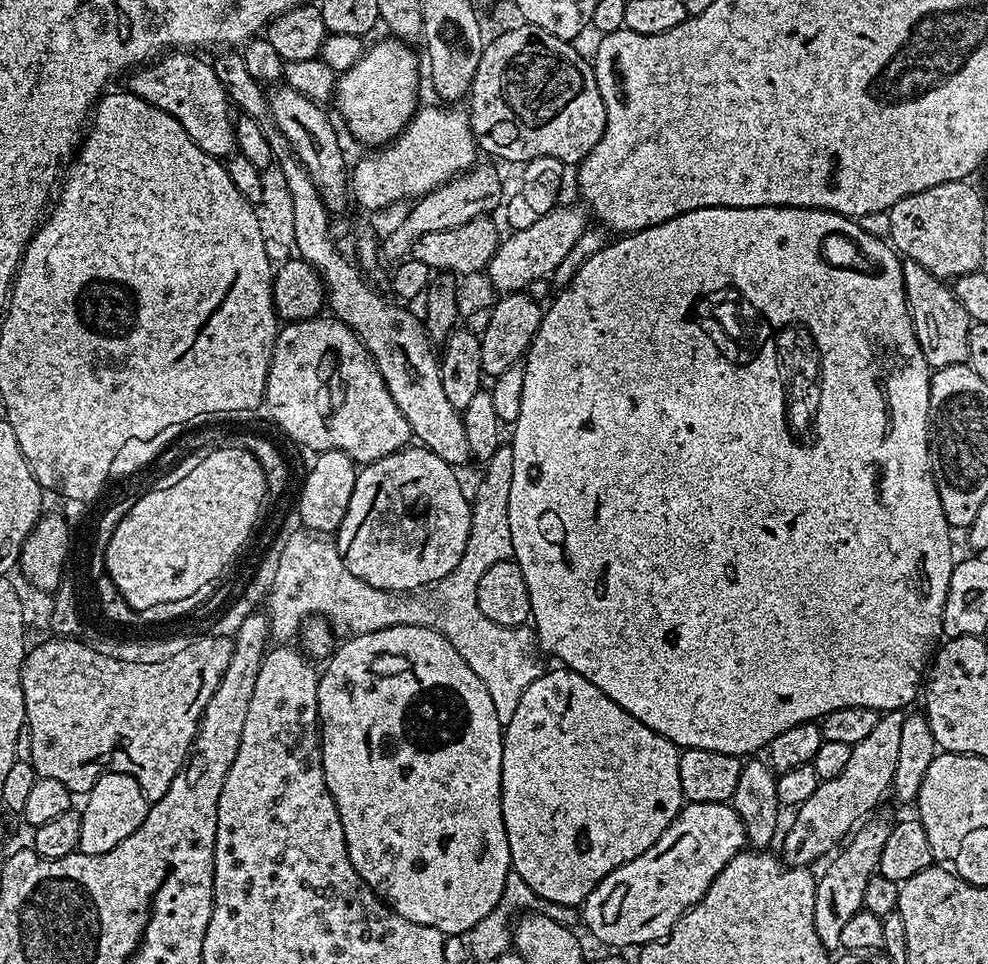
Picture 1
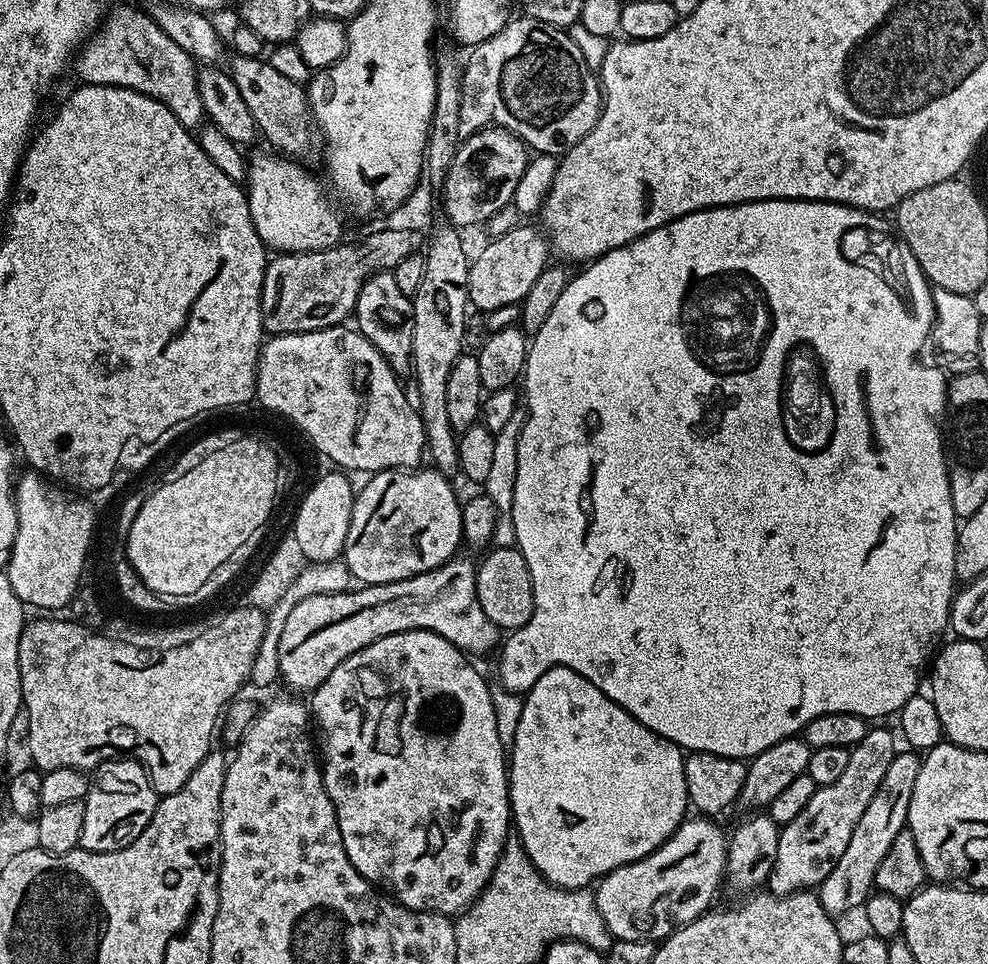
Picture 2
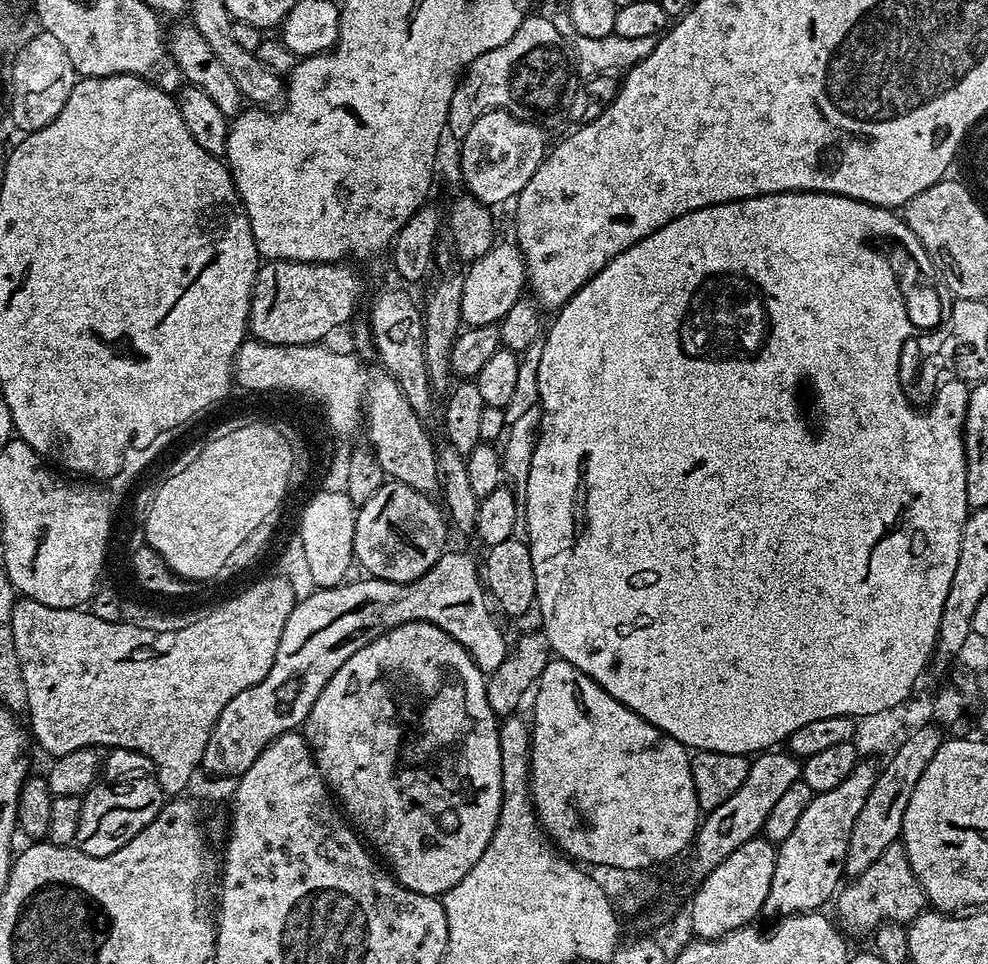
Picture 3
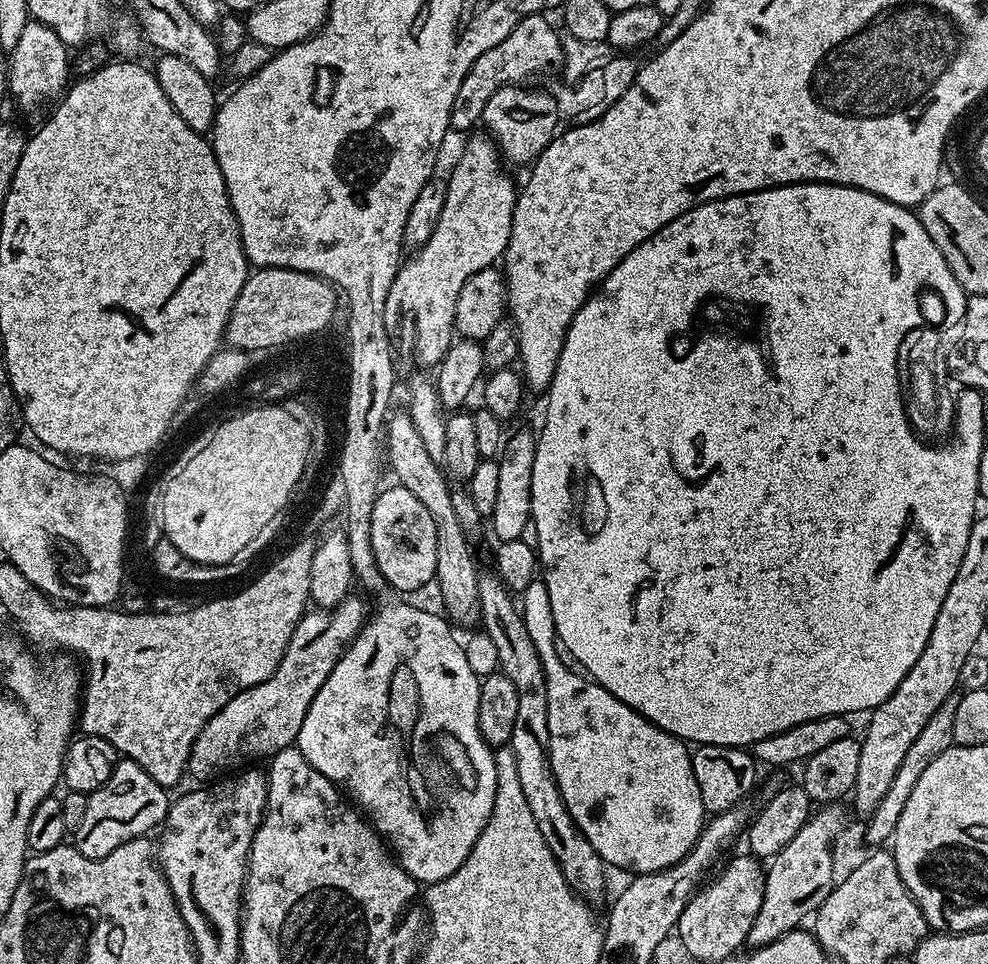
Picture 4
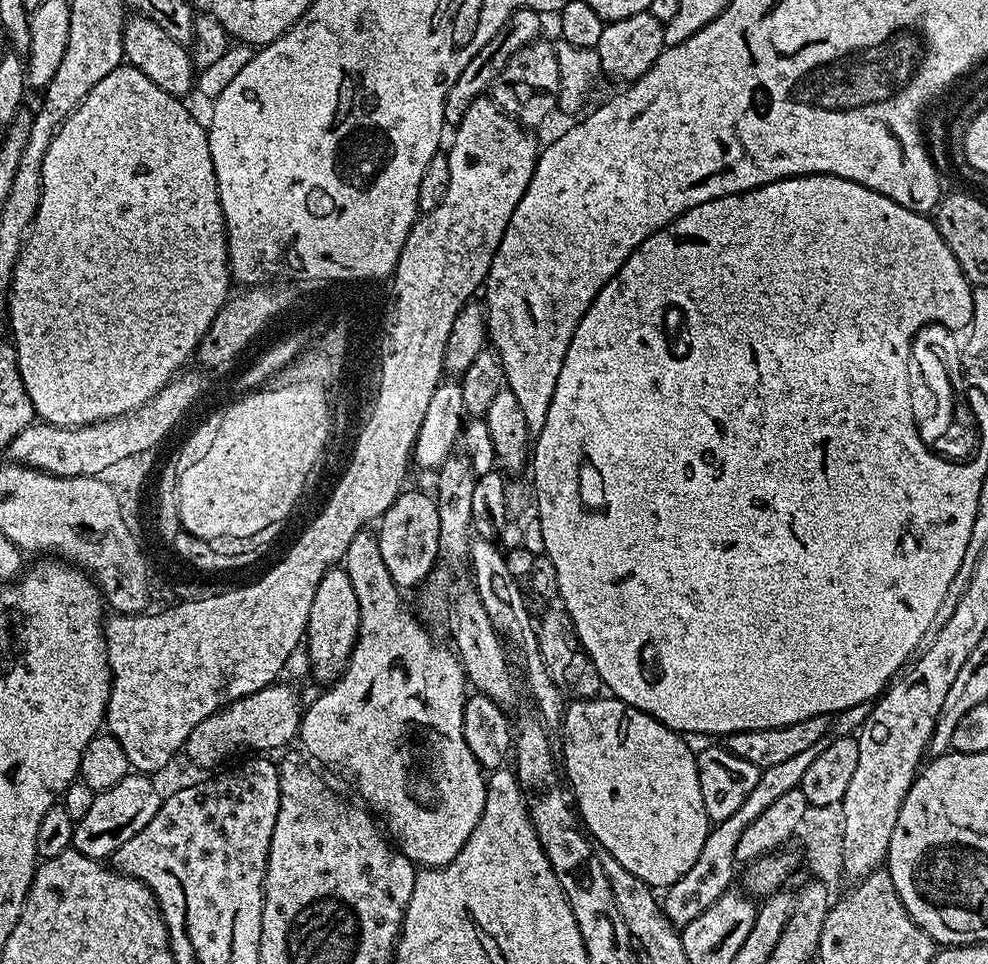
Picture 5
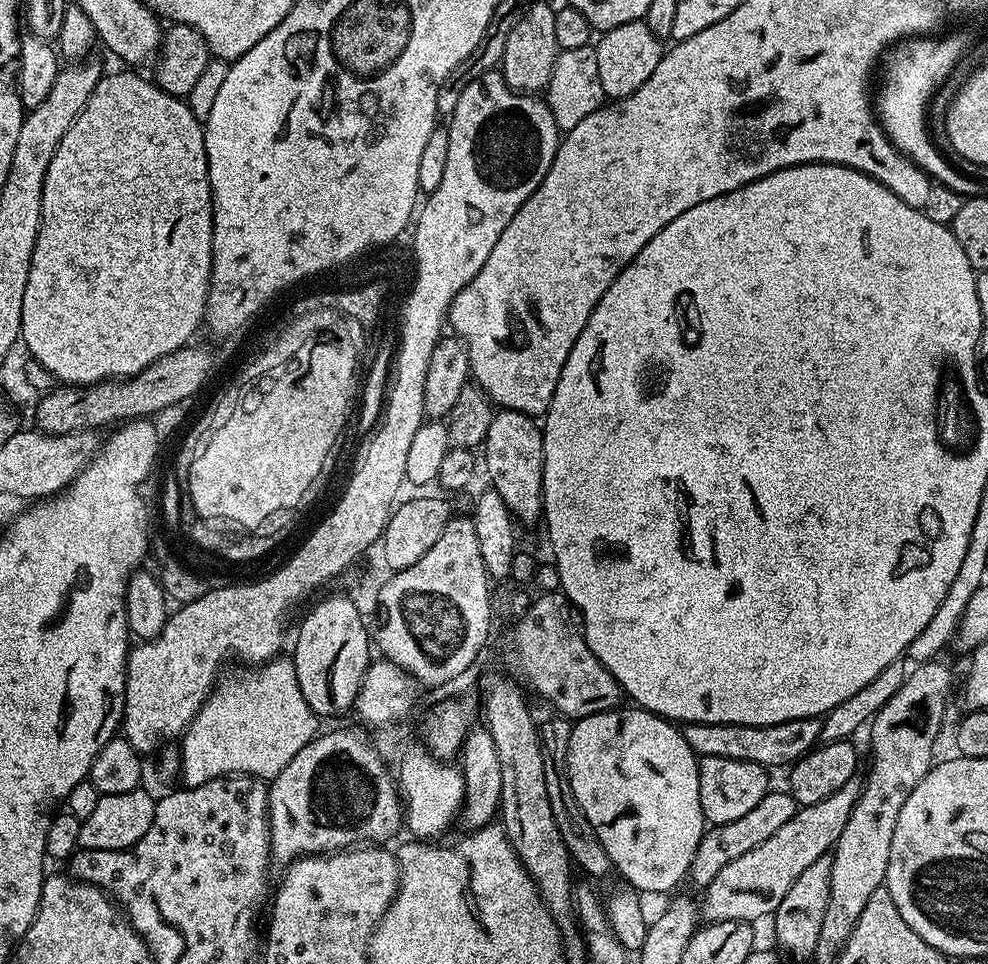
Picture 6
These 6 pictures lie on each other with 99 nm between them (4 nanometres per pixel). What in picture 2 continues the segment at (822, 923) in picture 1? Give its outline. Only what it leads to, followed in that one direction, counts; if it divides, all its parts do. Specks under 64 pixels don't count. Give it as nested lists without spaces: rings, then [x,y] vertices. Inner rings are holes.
[[[912,750],[897,751],[896,756],[886,769],[882,782],[878,782],[878,790],[874,790],[874,798],[866,805],[862,818],[858,818],[858,826],[854,826],[854,834],[850,834],[850,842],[842,858],[826,874],[820,883],[818,895],[828,915],[840,918],[843,912],[852,912],[861,907],[873,891],[878,866],[882,866],[882,858],[890,854],[890,846],[900,832],[905,831],[910,810],[910,797],[914,795],[914,782],[918,779],[921,757]]]

